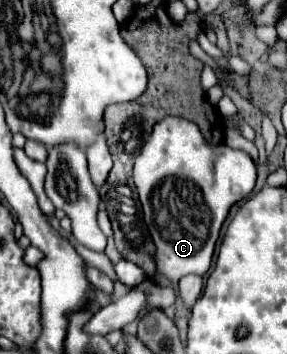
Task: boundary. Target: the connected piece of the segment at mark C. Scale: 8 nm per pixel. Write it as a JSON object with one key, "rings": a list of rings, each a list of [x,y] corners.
{"rings":[[[165,117],[161,119],[141,149],[139,157],[133,165],[133,181],[137,187],[137,195],[143,207],[143,215],[149,227],[149,233],[157,247],[157,273],[165,275],[171,281],[179,281],[183,275],[199,273],[205,275],[211,267],[211,257],[215,251],[215,243],[219,239],[221,225],[225,223],[229,209],[249,197],[255,187],[257,169],[251,157],[243,151],[231,149],[229,145],[211,145],[205,141],[203,133],[195,123],[189,123],[181,117]]]}

